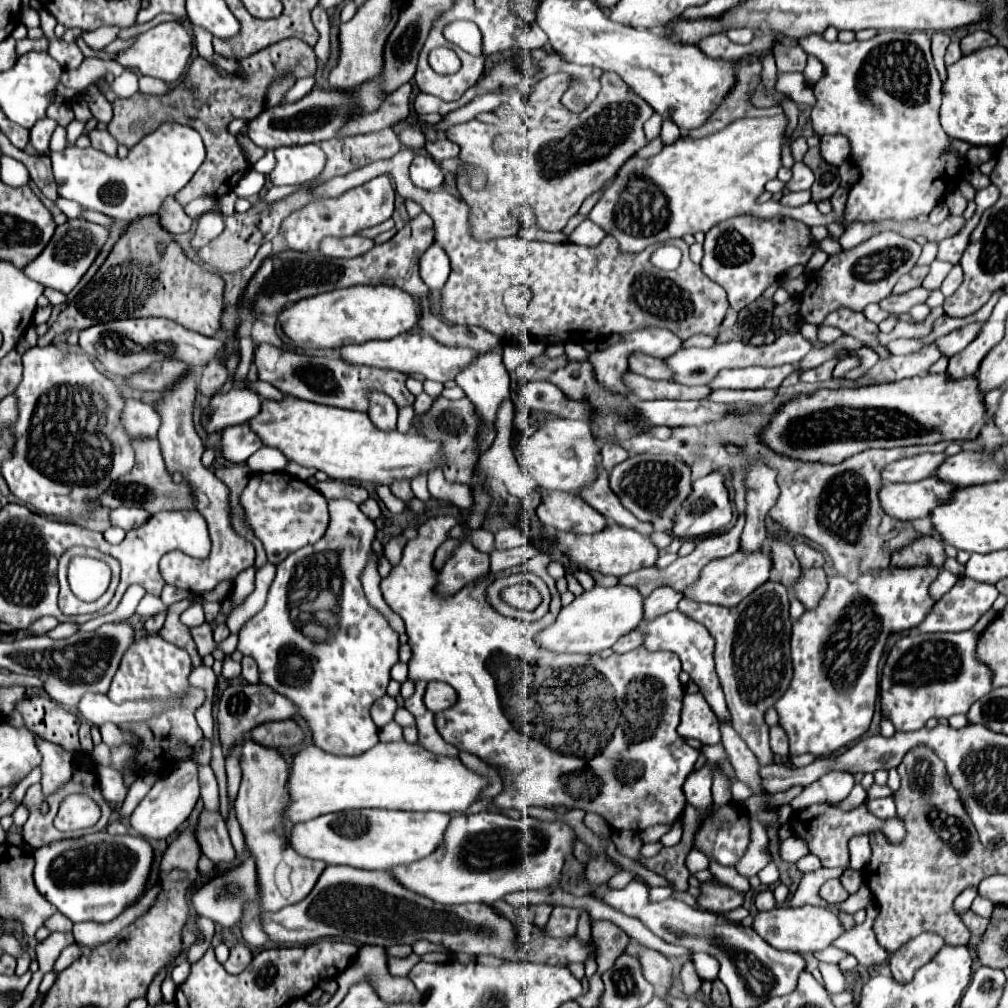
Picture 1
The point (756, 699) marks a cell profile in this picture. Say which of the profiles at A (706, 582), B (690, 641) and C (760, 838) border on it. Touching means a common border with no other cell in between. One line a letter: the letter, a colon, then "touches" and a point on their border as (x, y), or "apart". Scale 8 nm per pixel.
A: touches (727, 606)
B: touches (712, 655)
C: apart

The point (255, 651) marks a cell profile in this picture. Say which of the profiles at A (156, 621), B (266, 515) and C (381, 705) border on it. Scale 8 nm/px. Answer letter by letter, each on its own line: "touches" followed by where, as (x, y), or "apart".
A: apart
B: touches (310, 543)
C: touches (370, 712)

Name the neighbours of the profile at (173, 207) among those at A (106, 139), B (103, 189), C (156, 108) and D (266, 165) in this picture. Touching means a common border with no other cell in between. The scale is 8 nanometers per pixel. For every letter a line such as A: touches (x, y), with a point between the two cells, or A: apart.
A: apart
B: touches (163, 201)
C: touches (178, 201)
D: apart

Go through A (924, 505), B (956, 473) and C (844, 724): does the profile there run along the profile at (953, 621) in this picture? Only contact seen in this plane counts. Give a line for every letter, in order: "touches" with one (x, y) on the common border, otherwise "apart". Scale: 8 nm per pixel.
A: apart
B: apart
C: touches (926, 616)

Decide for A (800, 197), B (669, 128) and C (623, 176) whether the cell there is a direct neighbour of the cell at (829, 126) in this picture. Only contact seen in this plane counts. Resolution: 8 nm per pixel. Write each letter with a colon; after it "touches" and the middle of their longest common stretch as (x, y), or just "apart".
A: apart
B: apart
C: touches (845, 206)

